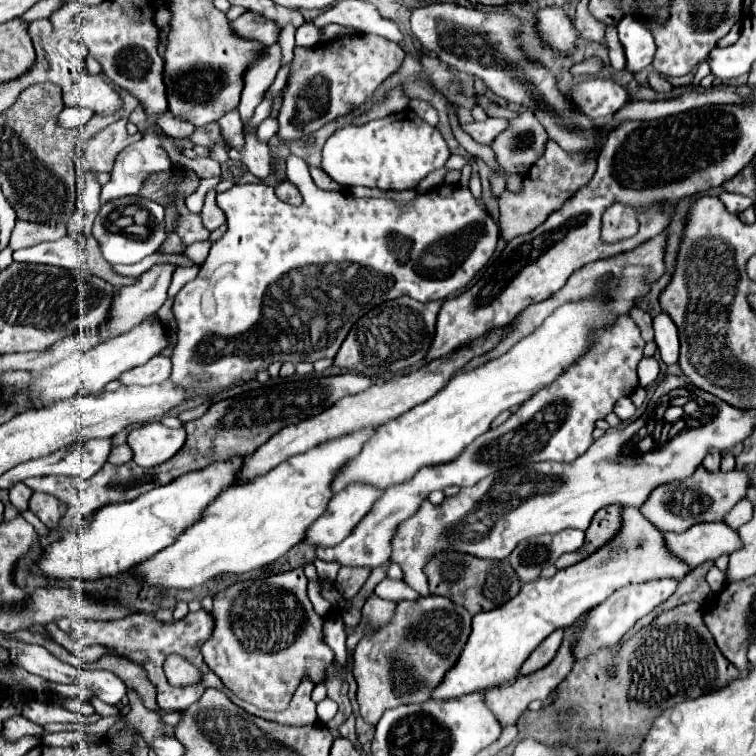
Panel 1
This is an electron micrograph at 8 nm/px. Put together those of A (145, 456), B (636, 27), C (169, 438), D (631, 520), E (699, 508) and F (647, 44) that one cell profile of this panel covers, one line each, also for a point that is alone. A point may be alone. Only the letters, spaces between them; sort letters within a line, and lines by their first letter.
A C
B F
D
E

